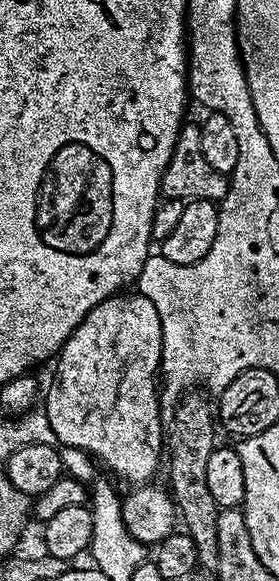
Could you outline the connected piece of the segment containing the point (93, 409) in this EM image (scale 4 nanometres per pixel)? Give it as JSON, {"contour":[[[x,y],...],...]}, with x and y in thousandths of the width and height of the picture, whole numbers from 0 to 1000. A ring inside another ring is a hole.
{"contour":[[[441,501],[416,509],[376,515],[362,522],[348,522],[348,528],[333,528],[333,535],[319,535],[319,542],[305,542],[297,554],[269,565],[262,577],[247,577],[247,583],[211,602],[204,620],[194,623],[194,628],[201,627],[197,651],[186,652],[183,664],[168,670],[168,697],[161,695],[161,709],[176,721],[186,754],[215,768],[244,773],[287,773],[323,780],[344,795],[366,800],[369,793],[376,806],[401,807],[419,819],[444,821],[448,826],[473,828],[484,835],[520,833],[566,807],[573,812],[577,781],[591,773],[591,725],[570,702],[573,664],[563,661],[563,651],[577,642],[573,625],[577,542],[563,542],[563,528],[548,528],[548,522],[534,522],[534,515],[520,515],[513,506],[495,501]]]}

